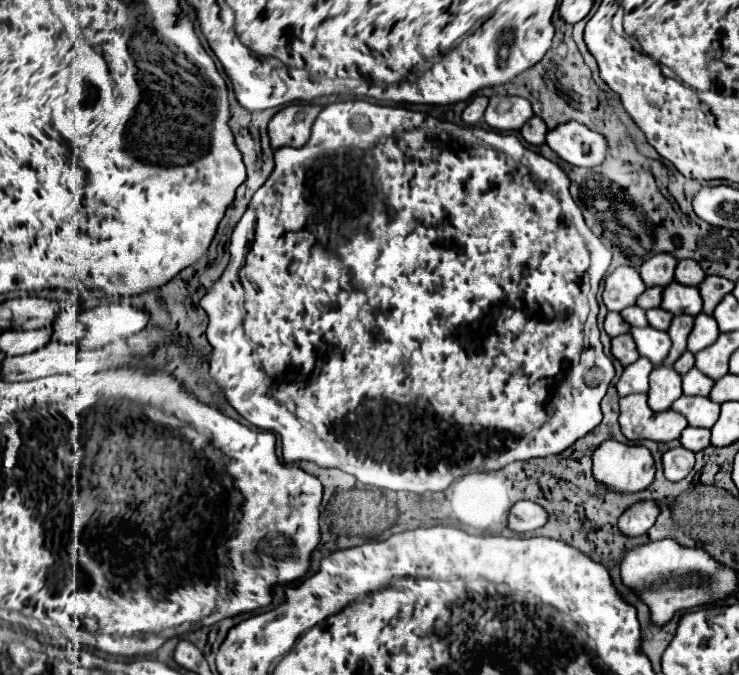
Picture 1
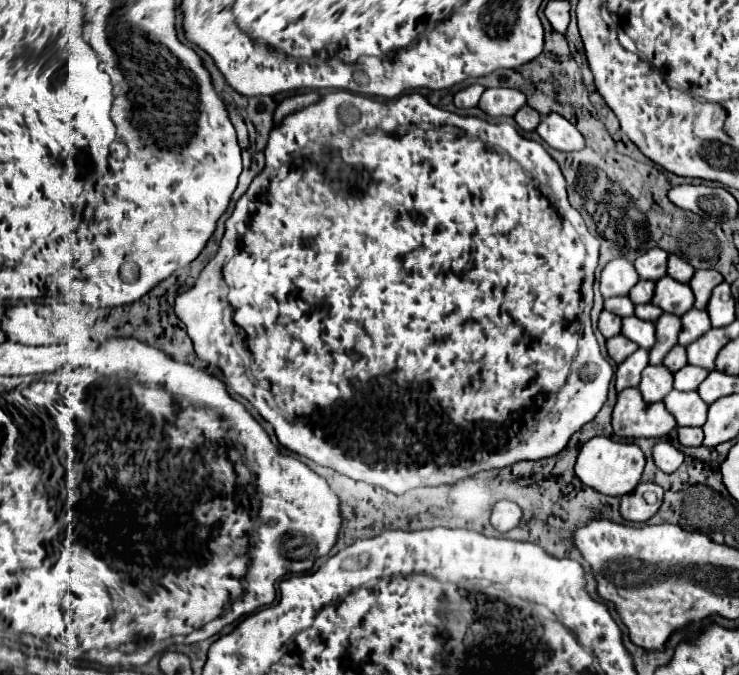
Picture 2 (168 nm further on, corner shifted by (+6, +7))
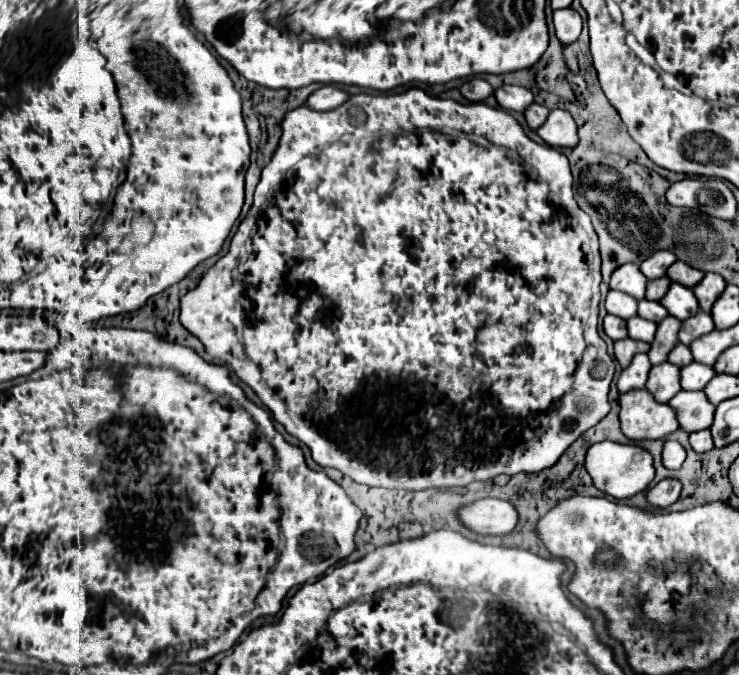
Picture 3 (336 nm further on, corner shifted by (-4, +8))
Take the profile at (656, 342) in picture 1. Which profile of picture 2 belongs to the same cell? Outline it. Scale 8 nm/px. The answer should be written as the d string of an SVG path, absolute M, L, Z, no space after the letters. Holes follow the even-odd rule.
M624 317L622 319L622 335L638 343L642 349L652 349L656 343L656 329L652 321L644 321L638 317Z

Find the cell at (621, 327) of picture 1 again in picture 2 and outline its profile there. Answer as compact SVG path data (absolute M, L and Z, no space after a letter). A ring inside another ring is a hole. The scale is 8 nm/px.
M602 311L602 313L600 313L600 321L598 321L598 329L600 329L600 333L602 333L606 339L608 339L608 337L614 337L614 335L620 333L620 327L622 327L620 321L622 321L620 317L616 317L616 315L608 313L608 311Z

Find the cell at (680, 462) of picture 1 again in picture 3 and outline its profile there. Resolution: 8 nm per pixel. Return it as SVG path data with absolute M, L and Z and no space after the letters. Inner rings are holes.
M666 440L662 448L662 464L670 470L678 470L686 460L686 450L676 440Z

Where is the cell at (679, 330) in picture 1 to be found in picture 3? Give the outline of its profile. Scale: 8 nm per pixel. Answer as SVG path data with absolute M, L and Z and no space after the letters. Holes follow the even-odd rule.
M666 316L662 322L658 322L656 338L648 352L652 366L666 362L668 352L678 344L678 330L680 330L680 322L674 316Z

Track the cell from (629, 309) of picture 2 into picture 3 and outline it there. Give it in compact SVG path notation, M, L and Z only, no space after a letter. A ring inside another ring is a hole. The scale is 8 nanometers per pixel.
M610 290L606 296L606 310L608 314L614 314L618 318L632 318L636 316L636 308L638 308L638 300L634 300L630 294L618 292L618 290Z

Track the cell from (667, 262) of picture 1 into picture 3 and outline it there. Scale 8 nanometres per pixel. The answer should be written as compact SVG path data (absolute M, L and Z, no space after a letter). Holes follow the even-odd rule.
M658 250L640 264L640 270L648 280L656 280L666 276L666 270L672 266L672 262L676 262L676 256L670 250Z

